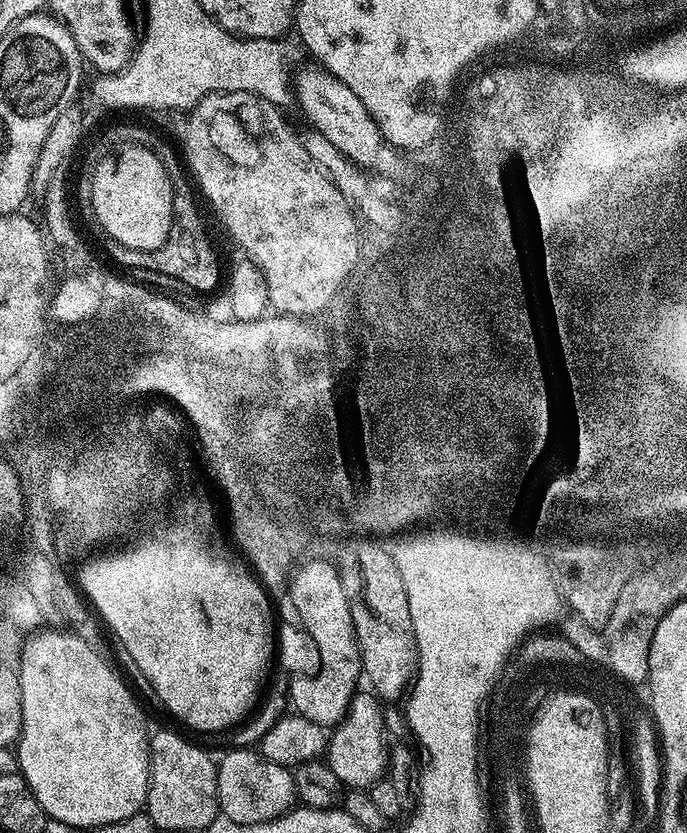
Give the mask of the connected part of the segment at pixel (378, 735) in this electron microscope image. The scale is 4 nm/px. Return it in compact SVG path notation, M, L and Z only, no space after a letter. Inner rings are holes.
M360 690L353 696L346 714L331 729L326 740L326 763L345 789L371 789L386 772L386 733L382 704L371 691Z

